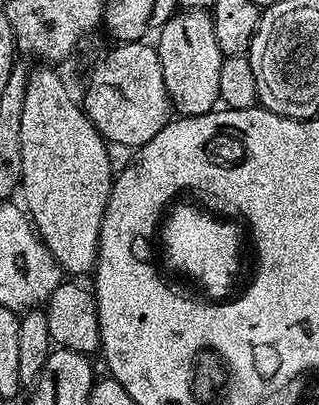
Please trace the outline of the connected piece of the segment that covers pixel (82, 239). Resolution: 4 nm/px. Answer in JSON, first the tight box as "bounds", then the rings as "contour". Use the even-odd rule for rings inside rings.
{"bounds":[20,64,116,275],"contour":[[[38,64],[26,76],[24,88],[24,113],[20,119],[20,183],[21,201],[42,243],[50,249],[50,255],[67,275],[89,275],[98,261],[98,237],[100,224],[108,204],[108,196],[114,187],[116,166],[110,163],[108,143],[94,127],[92,120],[82,109],[79,99],[70,95],[66,82],[50,64]]]}

